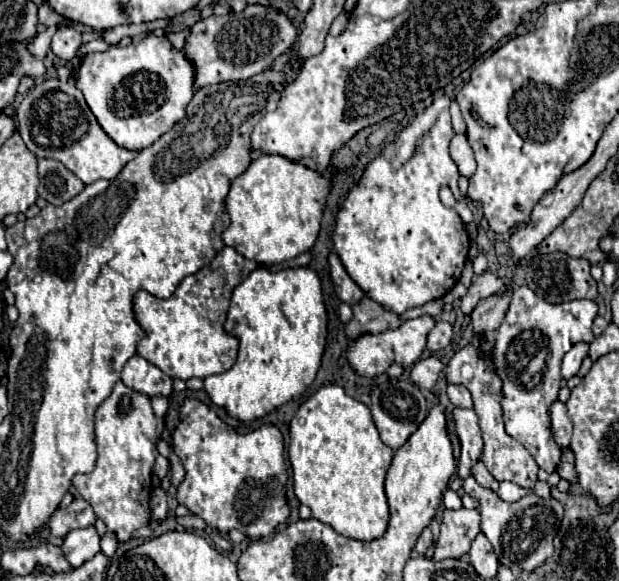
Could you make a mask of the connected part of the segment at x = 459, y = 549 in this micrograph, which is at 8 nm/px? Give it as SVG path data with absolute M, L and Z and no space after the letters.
M445 509L441 519L441 535L431 561L463 557L465 553L469 553L469 547L479 531L481 519L477 509Z

